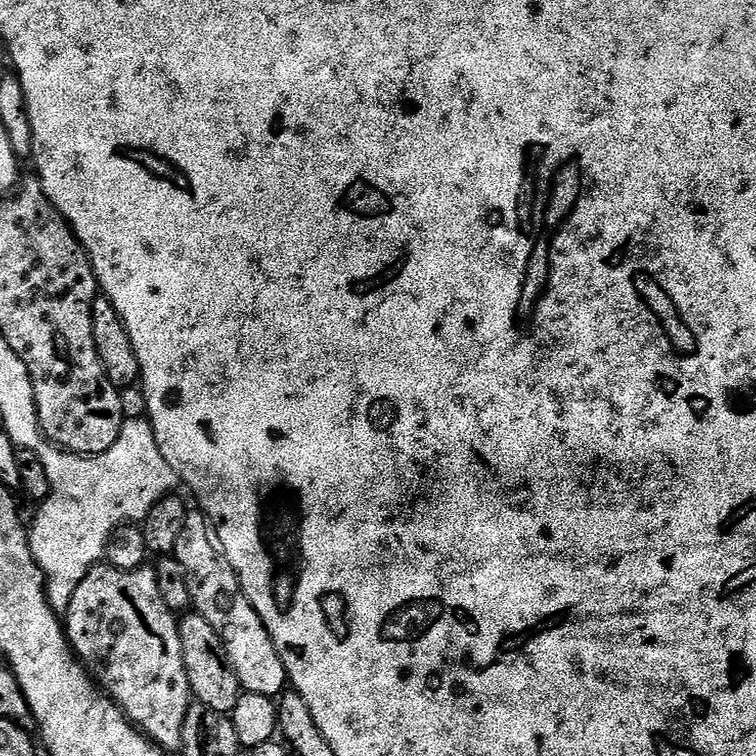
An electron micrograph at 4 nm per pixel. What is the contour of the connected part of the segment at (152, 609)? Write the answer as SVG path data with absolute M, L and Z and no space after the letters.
M101 562L78 582L78 590L70 598L66 613L68 640L76 655L84 661L84 667L92 673L101 688L124 711L125 716L165 753L179 753L182 728L188 708L194 703L192 687L182 658L182 638L177 613L162 602L162 590L158 590L155 567L145 566L134 570L118 570L113 564Z

